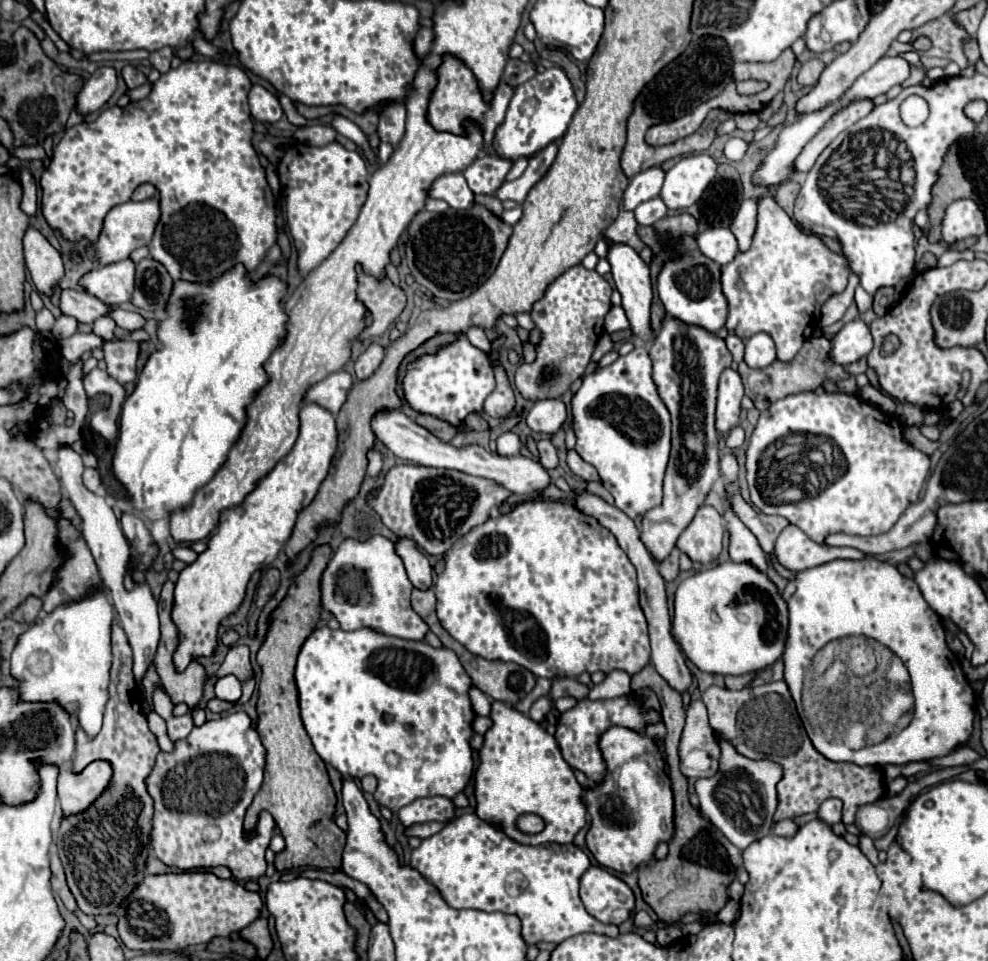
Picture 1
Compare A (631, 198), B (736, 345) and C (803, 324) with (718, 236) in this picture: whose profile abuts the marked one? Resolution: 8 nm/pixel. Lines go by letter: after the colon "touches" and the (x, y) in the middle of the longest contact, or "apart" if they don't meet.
A: apart
B: apart
C: touches (732, 259)

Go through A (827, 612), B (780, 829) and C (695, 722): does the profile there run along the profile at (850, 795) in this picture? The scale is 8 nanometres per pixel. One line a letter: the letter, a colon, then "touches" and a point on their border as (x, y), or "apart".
A: touches (841, 761)
B: touches (783, 819)
C: touches (708, 718)

